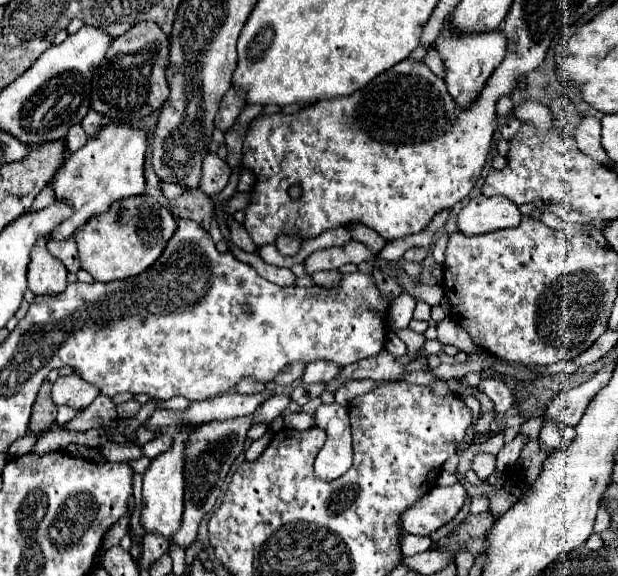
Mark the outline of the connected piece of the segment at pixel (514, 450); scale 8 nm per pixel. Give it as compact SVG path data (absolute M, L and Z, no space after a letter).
M518 434L514 440L510 440L502 450L500 454L496 456L498 458L498 472L504 472L506 468L512 468L520 456L520 450L524 448L524 444L528 442L530 438L524 436L524 434Z

